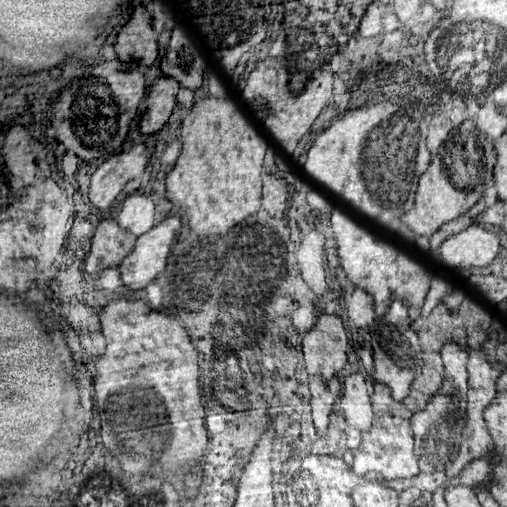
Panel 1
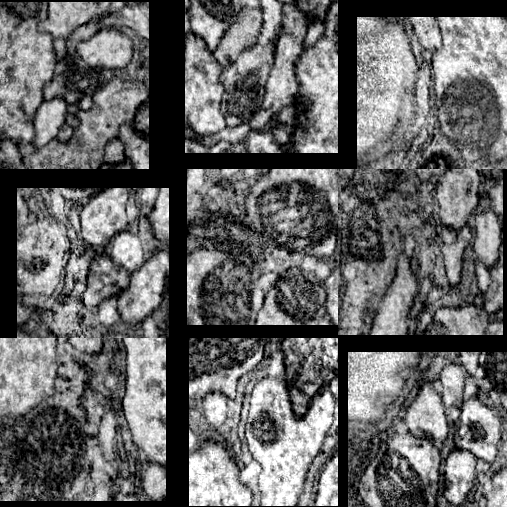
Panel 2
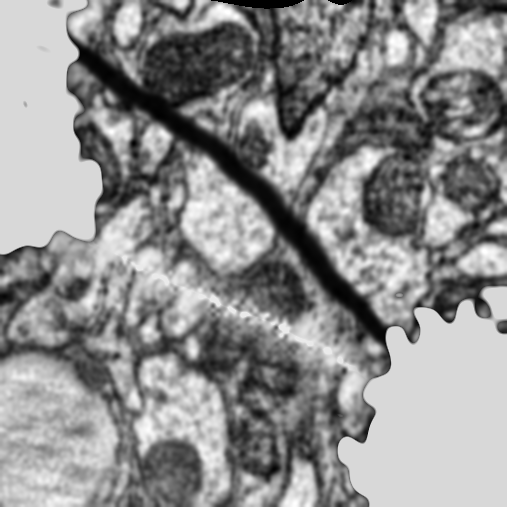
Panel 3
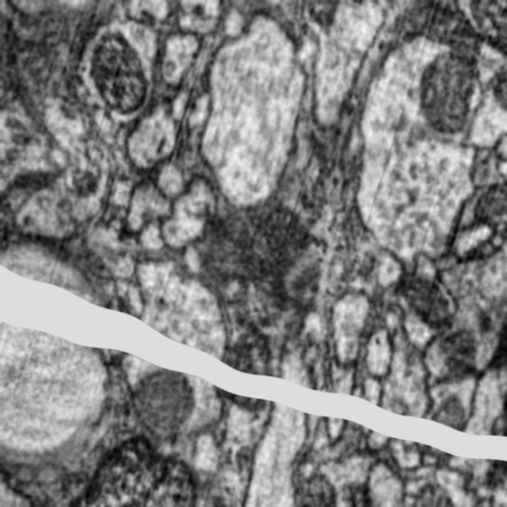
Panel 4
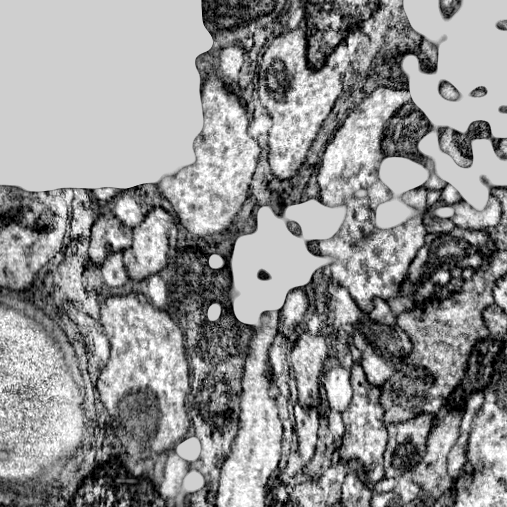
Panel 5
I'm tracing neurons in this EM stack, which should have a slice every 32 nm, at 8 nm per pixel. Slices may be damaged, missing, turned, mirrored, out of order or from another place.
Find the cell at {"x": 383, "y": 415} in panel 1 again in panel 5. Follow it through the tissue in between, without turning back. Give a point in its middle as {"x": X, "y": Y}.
{"x": 365, "y": 436}

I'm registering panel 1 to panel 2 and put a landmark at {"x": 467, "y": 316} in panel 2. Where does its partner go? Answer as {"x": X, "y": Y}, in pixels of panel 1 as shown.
{"x": 337, "y": 469}

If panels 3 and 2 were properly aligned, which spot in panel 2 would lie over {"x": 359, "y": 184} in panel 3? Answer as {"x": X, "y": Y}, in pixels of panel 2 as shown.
{"x": 197, "y": 283}

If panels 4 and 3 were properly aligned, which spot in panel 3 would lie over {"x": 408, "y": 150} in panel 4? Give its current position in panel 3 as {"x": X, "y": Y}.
{"x": 356, "y": 257}

